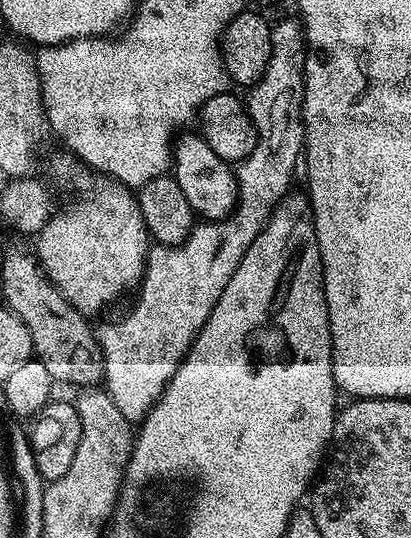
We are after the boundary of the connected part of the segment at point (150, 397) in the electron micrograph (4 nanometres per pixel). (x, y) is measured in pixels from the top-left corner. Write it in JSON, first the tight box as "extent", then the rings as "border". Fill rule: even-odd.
{"extent":[98,18,307,422],"border":[[[292,18],[292,20],[274,21],[271,24],[271,57],[269,58],[269,66],[265,66],[265,74],[258,82],[251,85],[245,96],[247,113],[251,115],[251,121],[257,130],[257,146],[253,150],[253,154],[249,154],[244,160],[240,160],[234,169],[235,180],[239,183],[239,201],[235,204],[235,209],[223,220],[203,220],[196,223],[195,227],[191,229],[191,233],[180,244],[155,244],[148,251],[147,266],[143,269],[143,279],[139,281],[137,291],[134,293],[134,296],[136,295],[135,305],[120,320],[111,320],[108,324],[98,325],[99,349],[103,352],[102,383],[105,385],[106,392],[113,398],[113,402],[117,402],[117,410],[121,410],[121,414],[125,414],[127,420],[141,422],[149,414],[151,405],[155,404],[159,395],[163,393],[163,388],[169,382],[169,378],[173,378],[177,366],[185,358],[187,351],[190,350],[195,336],[201,330],[201,326],[205,326],[209,314],[213,314],[213,306],[217,306],[217,298],[221,298],[221,290],[225,290],[225,286],[229,286],[229,278],[233,278],[233,270],[237,270],[241,258],[245,258],[245,250],[249,250],[253,238],[257,238],[257,234],[261,234],[261,230],[269,222],[272,210],[279,205],[283,195],[286,195],[292,187],[291,179],[295,176],[295,167],[298,164],[300,167],[301,153],[305,148],[303,142],[303,71],[305,70],[306,57],[307,36],[303,32],[302,23],[295,18]]]}

